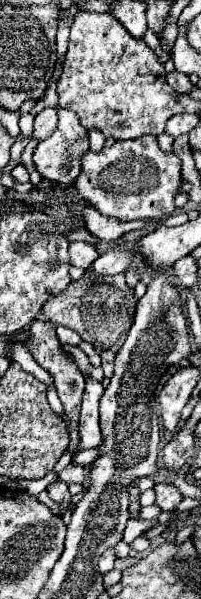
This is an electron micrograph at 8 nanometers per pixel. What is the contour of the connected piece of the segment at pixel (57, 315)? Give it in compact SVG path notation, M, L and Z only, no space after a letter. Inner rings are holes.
M88 267L82 279L72 281L60 295L54 295L52 299L46 301L46 305L42 307L42 315L44 319L56 325L74 329L82 337L82 341L92 343L102 359L104 377L110 379L114 369L114 357L122 349L124 339L132 327L134 303L136 303L134 289L126 285L122 273L116 277L100 279L100 277L92 277L92 267ZM86 297L88 297L88 307L86 307Z

